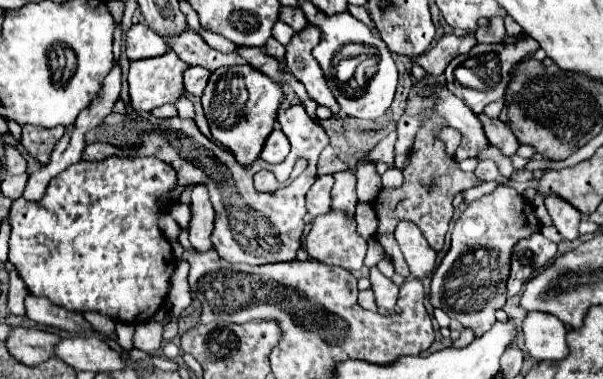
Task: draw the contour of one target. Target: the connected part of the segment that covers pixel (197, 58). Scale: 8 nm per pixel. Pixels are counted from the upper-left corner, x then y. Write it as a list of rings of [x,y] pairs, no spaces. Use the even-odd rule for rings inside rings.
[[[184,30],[180,36],[172,38],[172,50],[184,60],[186,64],[204,66],[206,70],[214,72],[220,66],[232,66],[232,64],[244,64],[244,60],[238,54],[222,54],[208,46],[204,38],[194,30]]]

